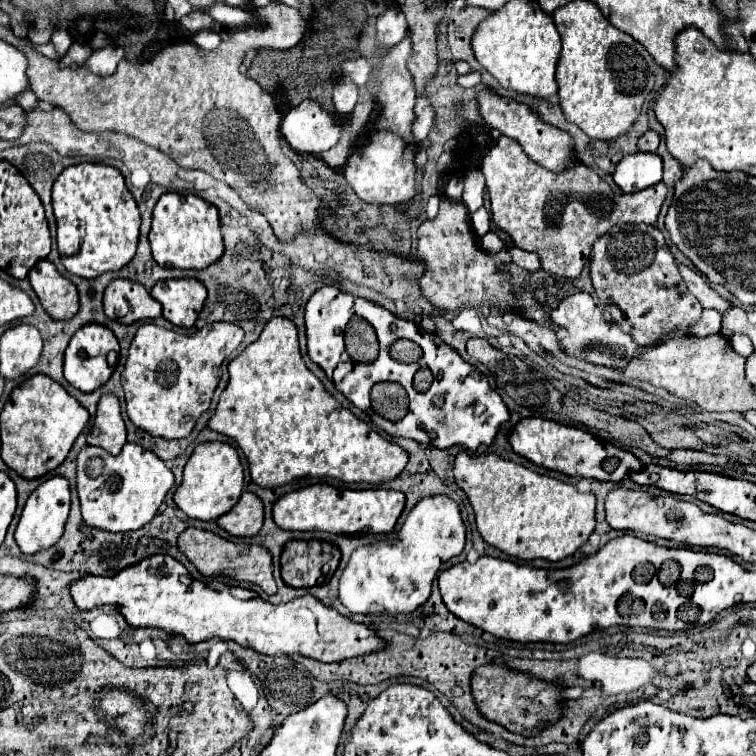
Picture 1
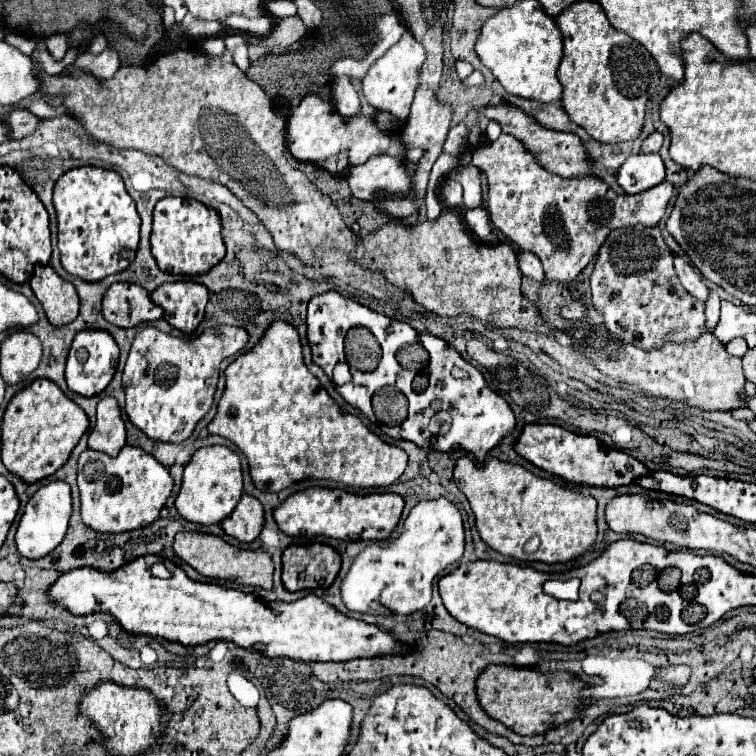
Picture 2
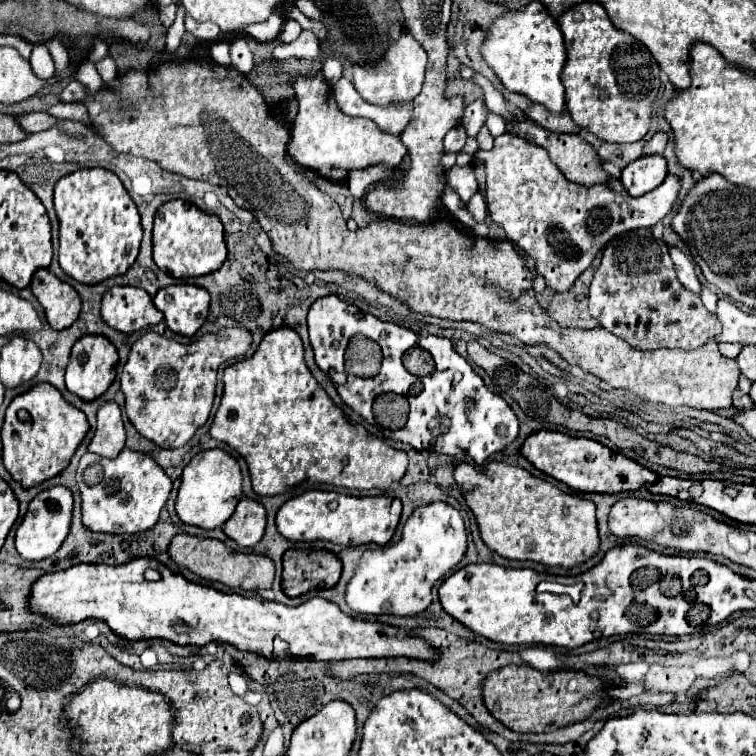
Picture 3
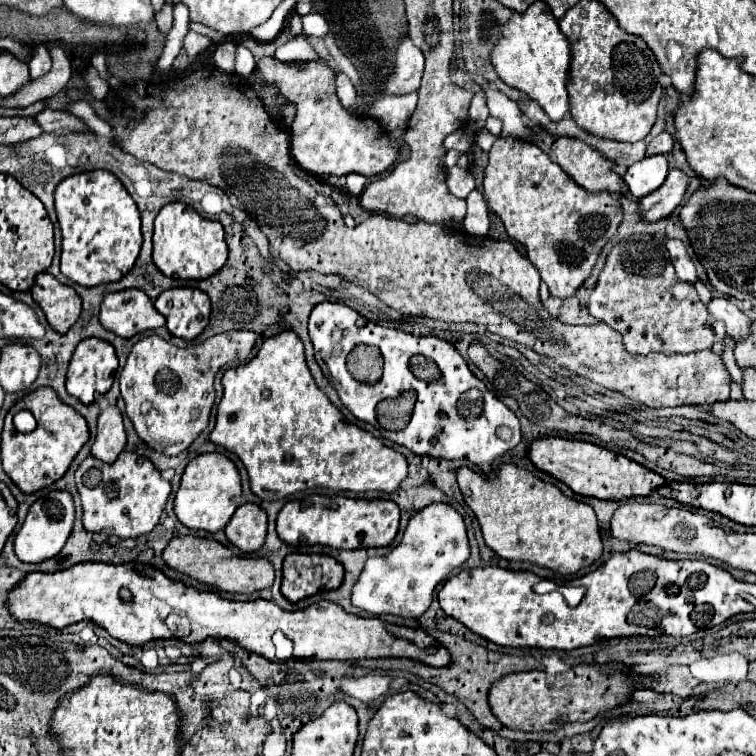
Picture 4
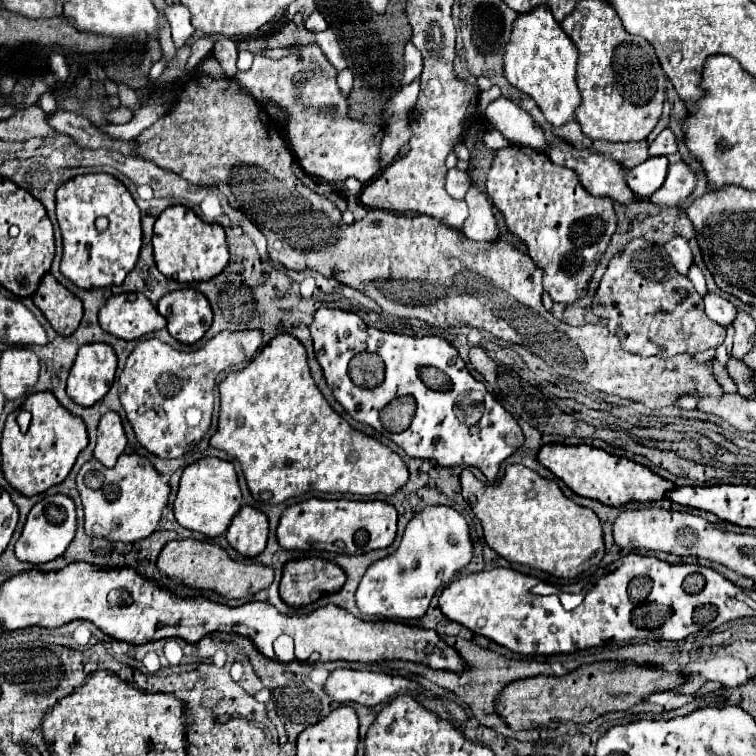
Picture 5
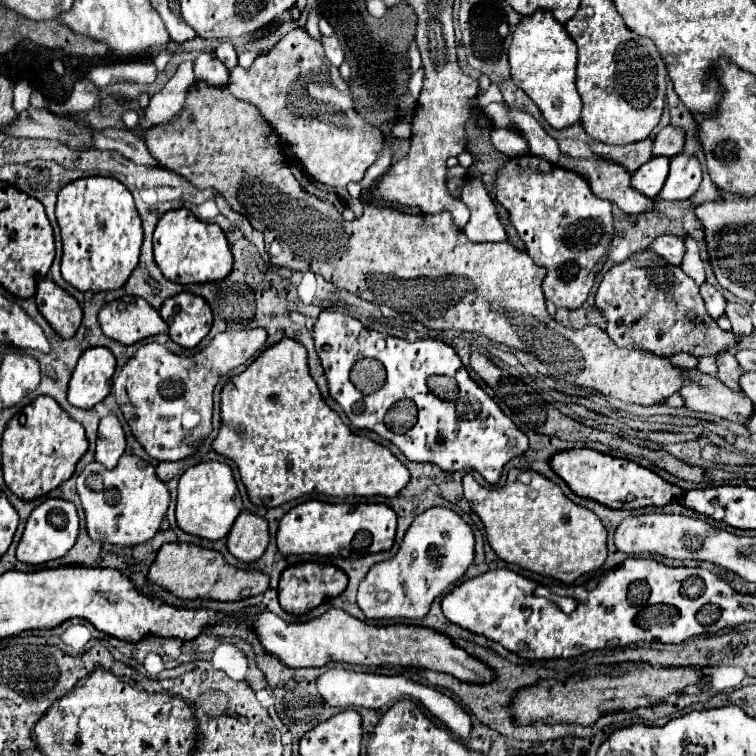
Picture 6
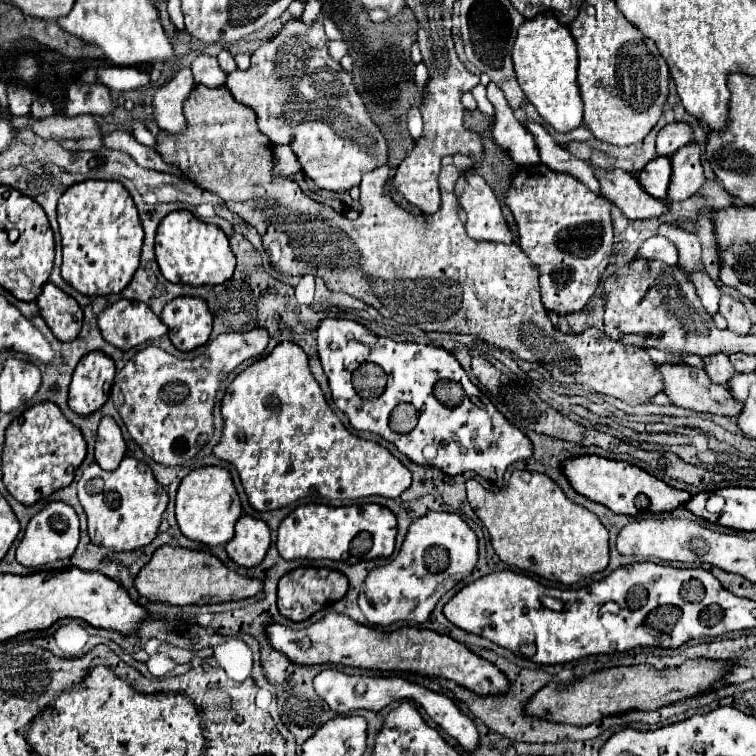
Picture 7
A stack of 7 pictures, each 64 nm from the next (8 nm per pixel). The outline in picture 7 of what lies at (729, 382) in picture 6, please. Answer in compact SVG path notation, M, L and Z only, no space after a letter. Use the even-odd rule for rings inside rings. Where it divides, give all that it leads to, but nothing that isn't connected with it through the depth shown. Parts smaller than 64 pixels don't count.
M714 354L704 358L706 372L716 384L728 384L728 380L736 374L736 368L732 368L732 362L728 360L728 354Z

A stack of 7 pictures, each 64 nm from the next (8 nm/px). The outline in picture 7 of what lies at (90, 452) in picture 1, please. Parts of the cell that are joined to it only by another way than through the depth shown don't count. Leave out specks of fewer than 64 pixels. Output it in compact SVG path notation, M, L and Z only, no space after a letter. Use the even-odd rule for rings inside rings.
M128 456L114 472L106 472L92 462L78 480L78 498L88 516L90 540L112 550L134 550L150 544L168 506L168 492L158 484L150 466Z

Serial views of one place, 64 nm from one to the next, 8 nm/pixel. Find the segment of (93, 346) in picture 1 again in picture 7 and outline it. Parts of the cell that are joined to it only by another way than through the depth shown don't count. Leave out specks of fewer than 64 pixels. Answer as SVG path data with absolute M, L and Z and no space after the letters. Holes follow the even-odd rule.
M90 352L84 356L70 382L68 406L82 416L98 410L110 398L114 374L114 360L104 356L104 352Z

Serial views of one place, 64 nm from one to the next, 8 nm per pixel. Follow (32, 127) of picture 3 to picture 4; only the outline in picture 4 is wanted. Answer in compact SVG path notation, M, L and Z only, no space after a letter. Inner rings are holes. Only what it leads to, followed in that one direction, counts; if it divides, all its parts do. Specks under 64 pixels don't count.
M50 108L38 112L38 114L34 116L34 120L42 126L44 132L54 132L56 128L64 128L64 126L68 126L68 128L78 128L78 130L84 128L84 122L82 122L82 120L70 116L68 112L50 110Z

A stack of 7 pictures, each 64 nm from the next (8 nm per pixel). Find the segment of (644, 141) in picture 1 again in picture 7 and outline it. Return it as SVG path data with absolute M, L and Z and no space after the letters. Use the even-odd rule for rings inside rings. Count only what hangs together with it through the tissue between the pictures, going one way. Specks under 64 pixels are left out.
M684 122L666 124L656 138L656 152L658 156L672 156L676 150L680 150L684 144L690 142L692 128Z

